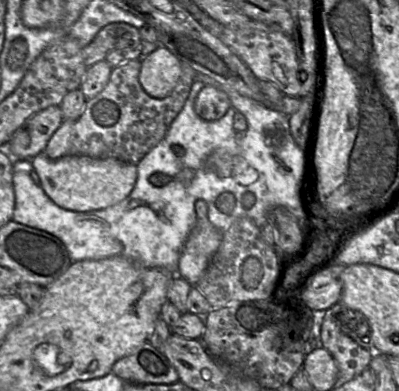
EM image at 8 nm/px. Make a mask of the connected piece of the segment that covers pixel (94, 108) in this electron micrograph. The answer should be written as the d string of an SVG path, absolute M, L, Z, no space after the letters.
M131 60L112 69L105 89L86 101L81 116L76 120L64 120L49 140L44 152L50 159L66 156L112 158L138 164L161 142L182 110L195 82L197 72L181 64L180 78L172 92L163 99L150 97L142 88L139 75L141 60Z

